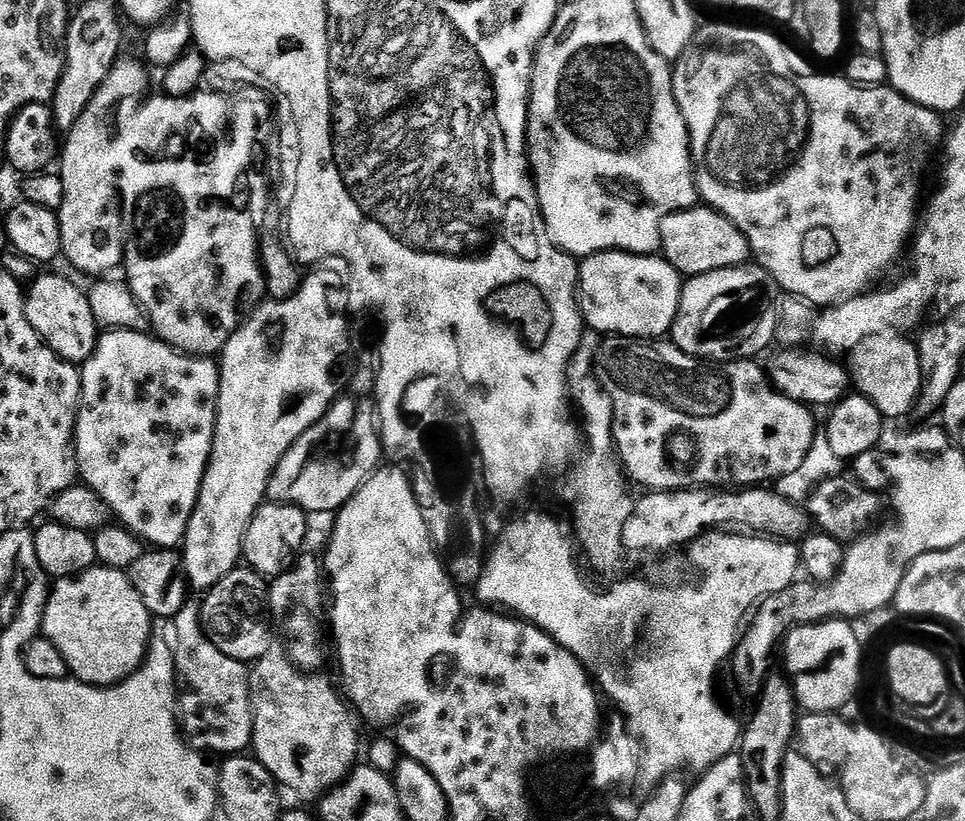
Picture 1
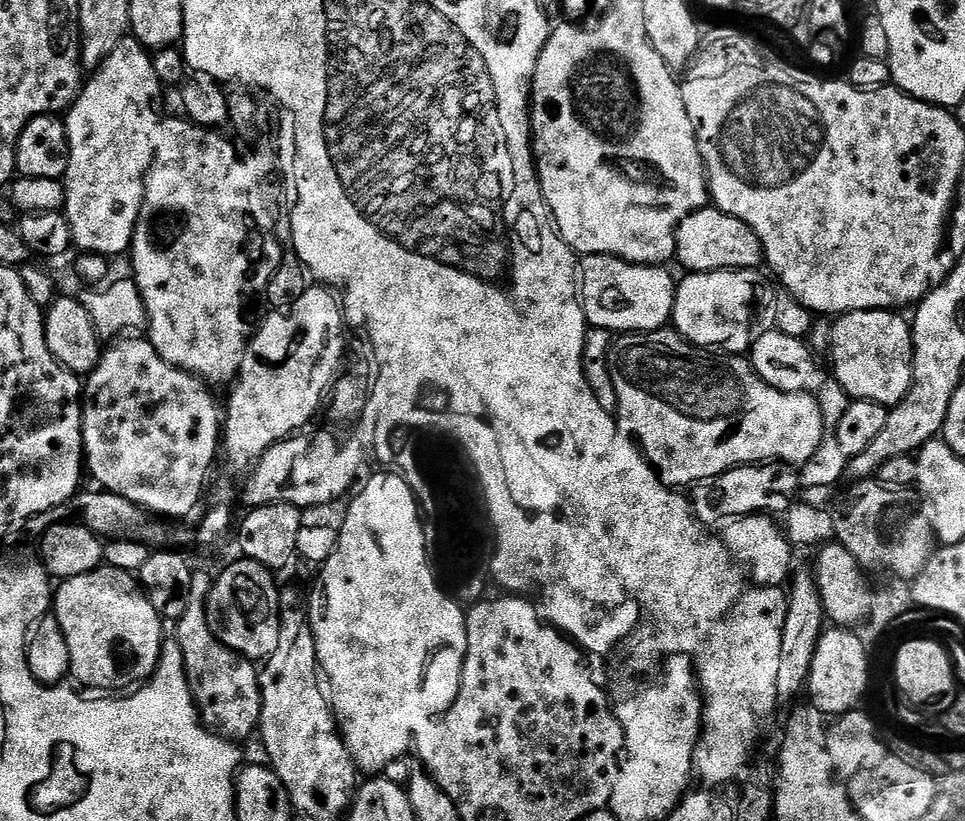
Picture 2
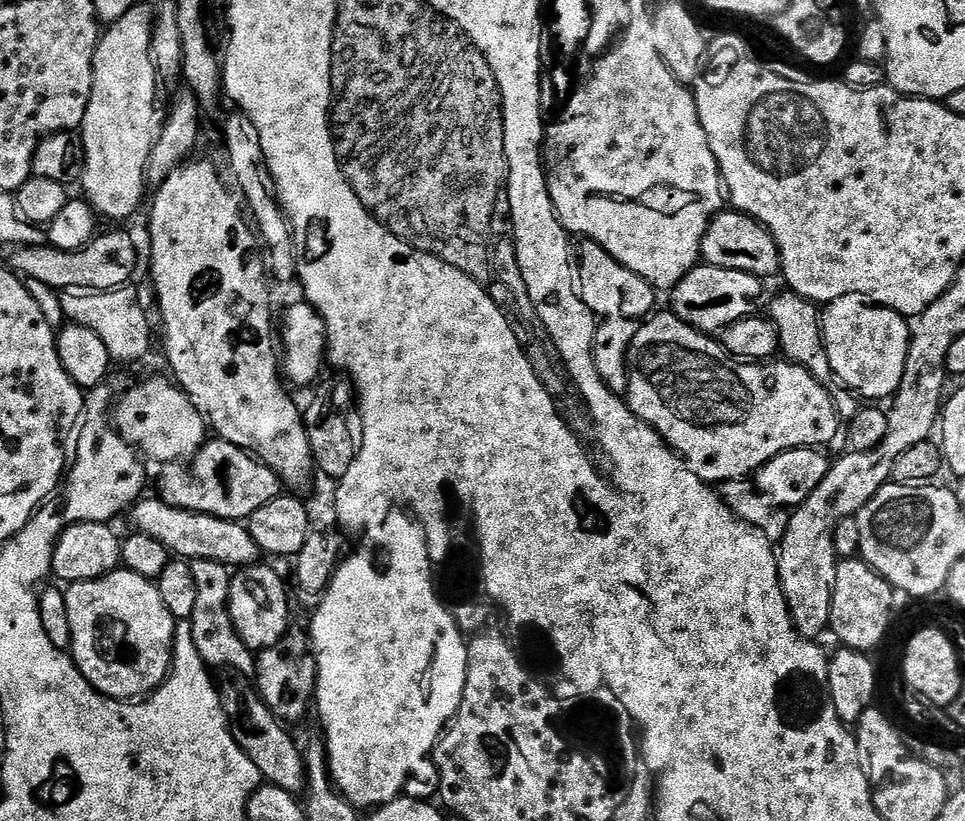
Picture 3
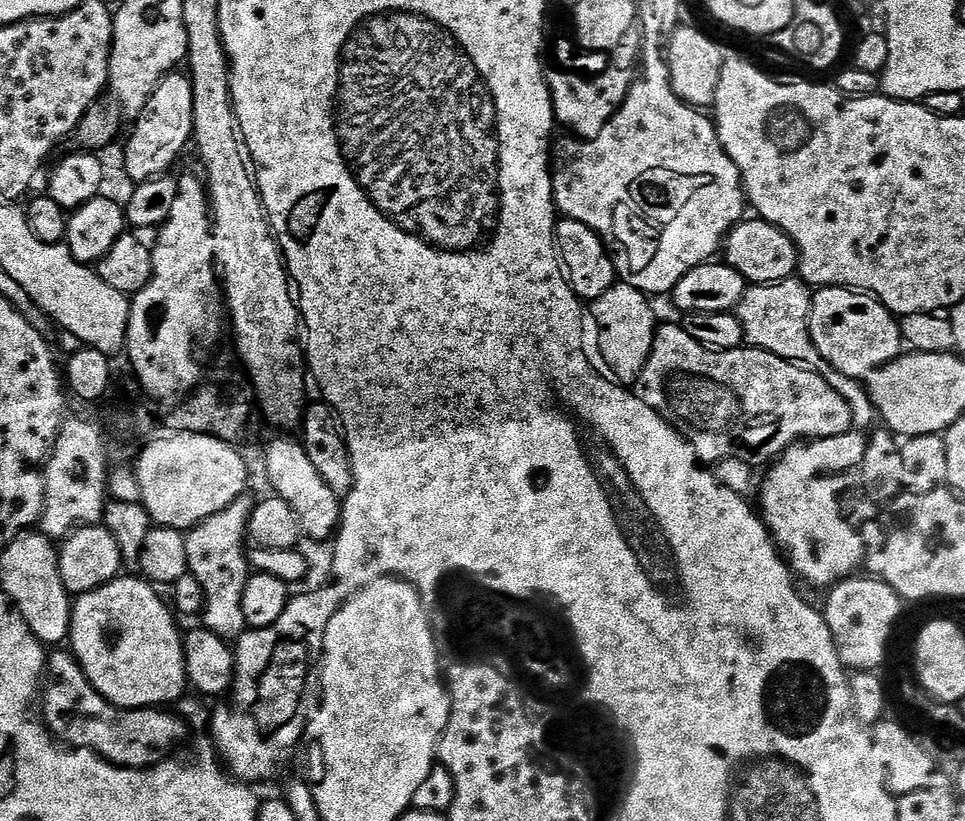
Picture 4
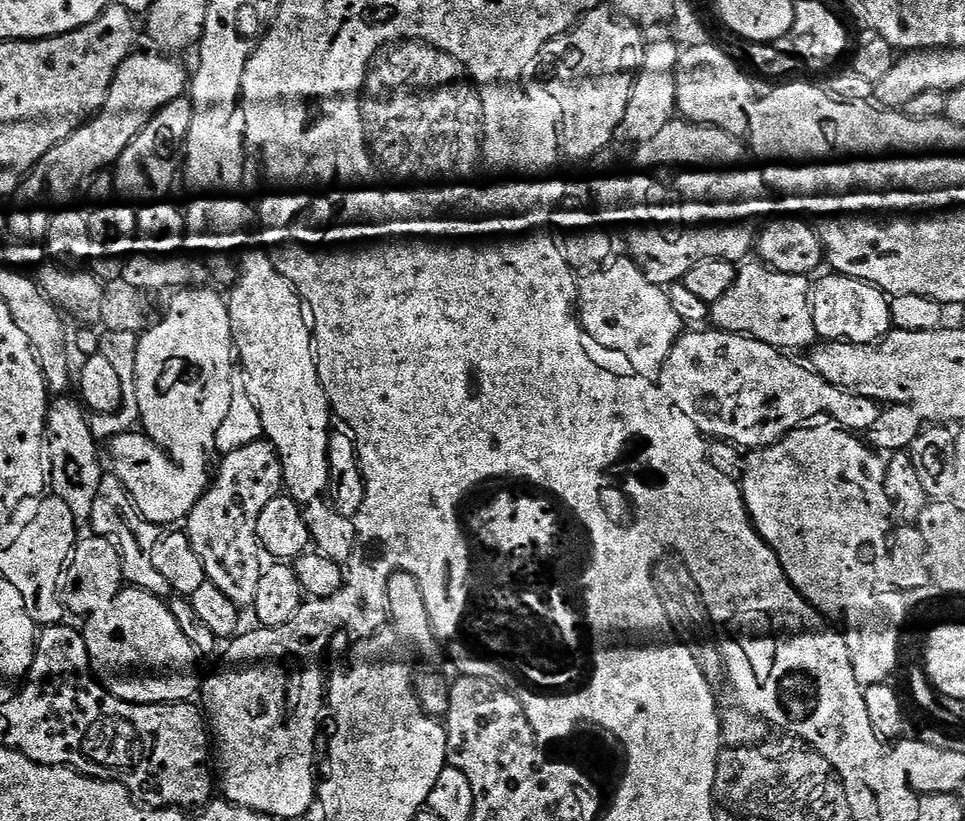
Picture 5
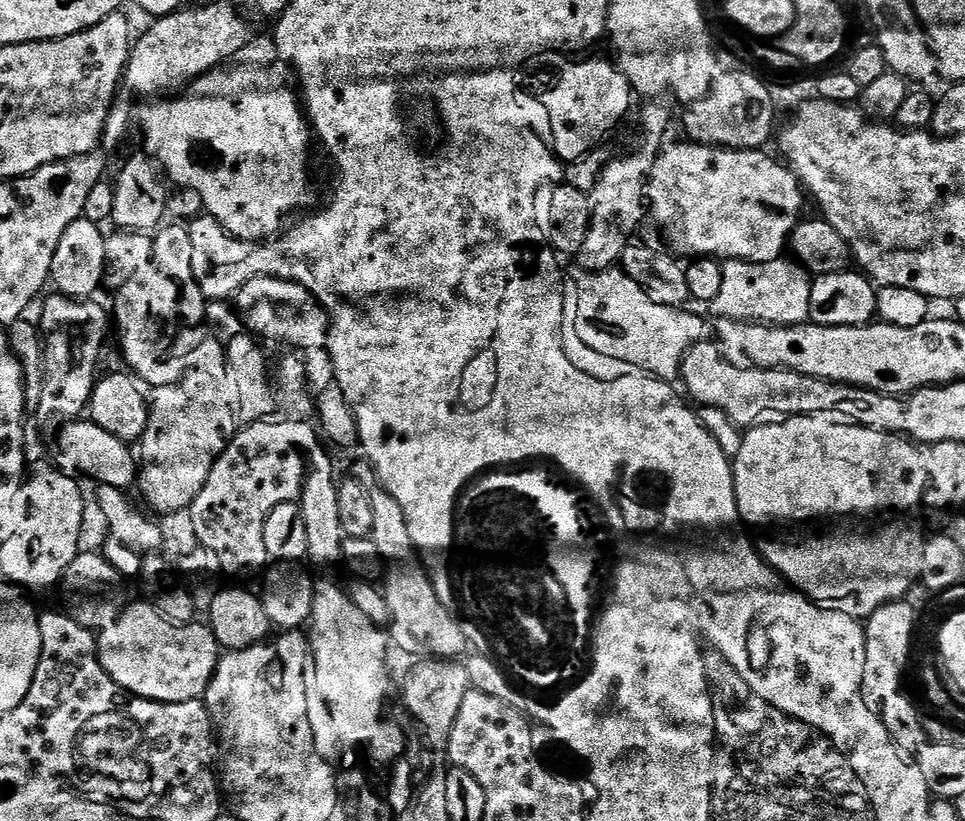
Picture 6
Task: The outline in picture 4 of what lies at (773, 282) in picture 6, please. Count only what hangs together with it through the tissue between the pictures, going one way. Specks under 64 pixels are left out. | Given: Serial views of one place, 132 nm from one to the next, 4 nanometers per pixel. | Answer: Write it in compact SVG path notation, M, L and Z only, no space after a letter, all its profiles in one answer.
M799 278L779 280L773 284L753 284L745 287L744 297L736 305L734 313L741 320L744 337L751 347L773 352L783 360L792 360L815 370L822 379L830 382L830 386L834 386L834 390L838 390L838 394L842 394L842 398L846 398L846 404L850 406L853 429L871 429L877 423L878 413L872 405L872 399L868 397L867 387L857 377L842 374L835 366L826 363L814 346L808 329L812 293L813 289Z

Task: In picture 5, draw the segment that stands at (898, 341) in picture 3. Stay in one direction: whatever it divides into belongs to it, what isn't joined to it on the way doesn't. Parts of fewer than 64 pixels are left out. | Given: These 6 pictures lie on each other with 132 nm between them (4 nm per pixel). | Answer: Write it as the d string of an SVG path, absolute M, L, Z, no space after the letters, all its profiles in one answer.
M827 274L820 281L813 283L810 288L812 298L812 317L816 327L817 337L824 342L843 342L845 344L874 344L884 339L893 331L894 325L891 316L889 297L873 284L867 284L865 280L841 276L839 274Z

